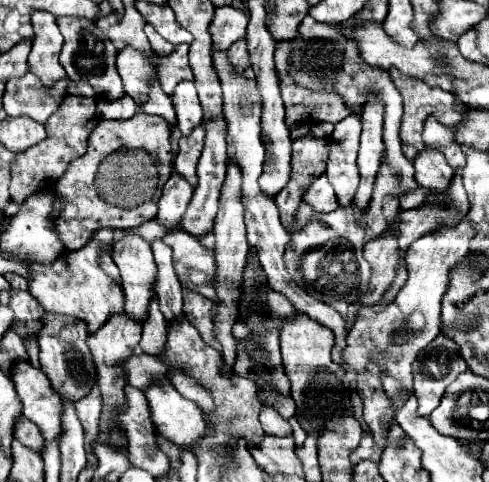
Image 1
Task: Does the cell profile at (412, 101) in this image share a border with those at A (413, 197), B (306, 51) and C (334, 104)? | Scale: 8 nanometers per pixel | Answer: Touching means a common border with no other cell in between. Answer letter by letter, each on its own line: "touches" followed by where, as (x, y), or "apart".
A: apart
B: touches (402, 105)
C: apart

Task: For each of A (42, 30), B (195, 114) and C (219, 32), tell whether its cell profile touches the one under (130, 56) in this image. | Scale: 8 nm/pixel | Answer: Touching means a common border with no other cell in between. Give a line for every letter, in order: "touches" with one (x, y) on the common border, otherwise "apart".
A: apart
B: touches (174, 110)
C: apart

